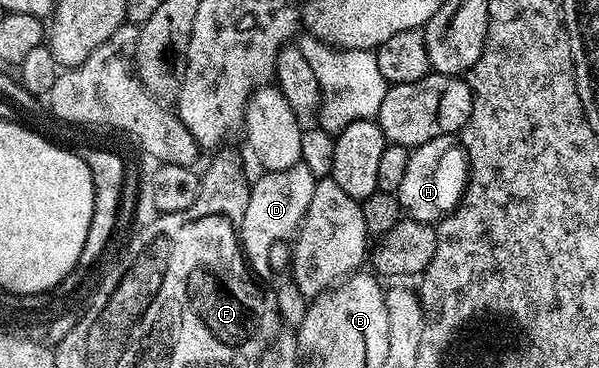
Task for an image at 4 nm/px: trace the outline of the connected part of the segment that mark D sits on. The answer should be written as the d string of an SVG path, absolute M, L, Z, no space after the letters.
M303 161L284 171L265 171L250 189L244 224L238 231L251 271L260 278L272 272L269 254L278 243L291 241L298 233L312 202L318 178Z

